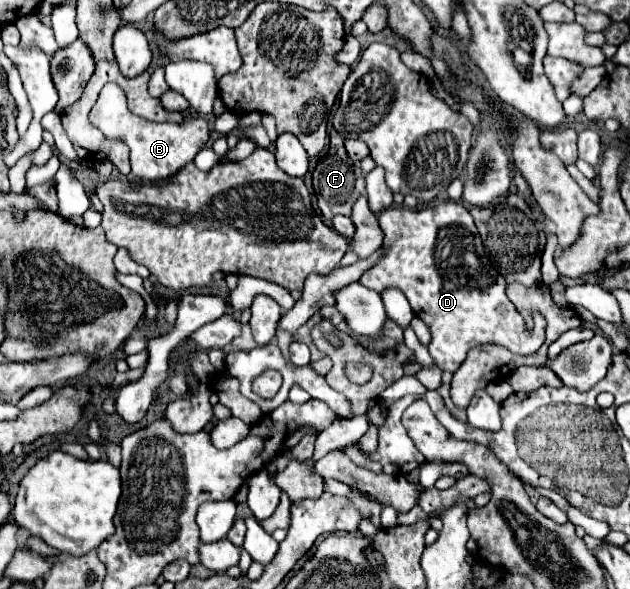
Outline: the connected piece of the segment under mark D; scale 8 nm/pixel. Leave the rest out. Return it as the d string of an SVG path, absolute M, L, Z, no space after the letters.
M442 201L436 207L420 211L408 207L390 207L378 217L378 221L384 231L386 255L382 257L382 261L378 261L378 265L374 265L362 275L360 283L378 293L386 287L396 287L406 295L414 313L420 319L424 319L432 331L432 343L428 345L428 351L434 363L442 371L454 373L466 359L466 353L482 343L502 345L516 355L534 355L542 347L544 329L546 329L544 317L536 319L532 331L526 329L522 315L514 309L514 305L508 301L504 293L507 286L506 279L490 265L490 259L484 253L482 239L474 225L474 219L460 201Z

